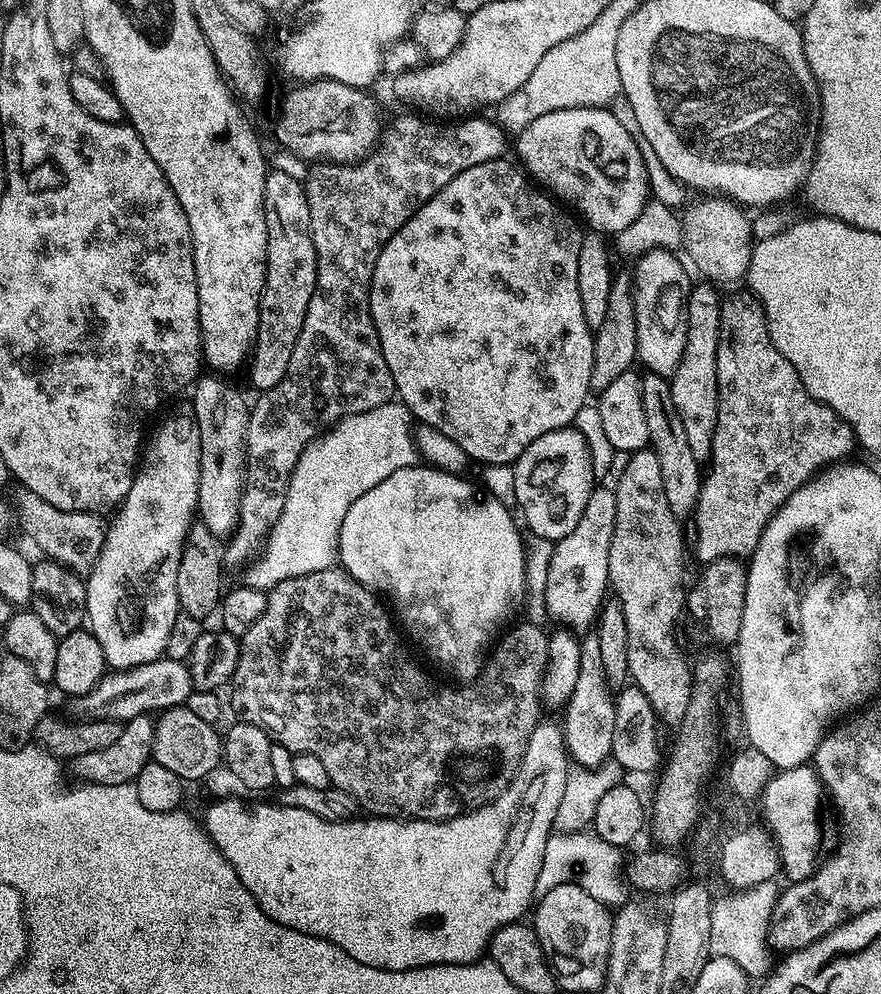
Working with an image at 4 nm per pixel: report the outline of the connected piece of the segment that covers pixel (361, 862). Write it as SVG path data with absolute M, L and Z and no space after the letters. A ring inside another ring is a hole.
M559 723L536 725L534 734L526 746L524 760L520 764L518 774L512 785L505 790L496 801L487 804L467 816L455 816L452 820L390 820L387 818L353 818L330 822L318 818L318 814L310 814L310 810L288 808L286 805L247 804L244 800L220 800L208 808L202 821L202 828L213 846L223 854L226 862L238 874L242 886L250 890L252 897L258 902L260 909L274 922L282 926L290 926L302 934L317 936L337 944L350 958L362 962L371 968L381 968L391 972L401 972L411 968L425 968L431 964L471 964L485 955L492 935L502 926L517 923L524 911L534 904L538 870L542 868L542 858L546 850L546 842L553 835L554 814L558 814L558 802L562 802L562 790L566 790L566 778L570 771L570 757L564 747L564 730Z

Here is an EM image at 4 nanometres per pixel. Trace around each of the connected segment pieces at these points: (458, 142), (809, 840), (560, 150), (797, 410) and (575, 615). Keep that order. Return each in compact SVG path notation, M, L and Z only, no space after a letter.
M400 116L393 124L392 129L383 133L382 139L379 141L376 151L368 156L367 159L361 160L359 164L320 164L317 165L312 173L309 174L308 180L304 184L304 193L308 199L310 206L310 230L312 231L312 241L314 242L314 254L316 255L316 289L310 298L310 306L306 310L306 322L302 322L302 334L298 334L298 342L294 342L294 354L290 354L290 366L286 366L286 374L282 378L282 382L278 382L278 386L268 388L264 392L259 393L255 398L256 405L251 405L248 413L248 429L246 430L246 463L244 465L244 489L240 495L240 513L236 519L236 527L232 529L227 537L228 549L225 550L224 556L222 552L222 560L225 565L228 564L244 564L257 559L258 553L268 543L268 536L272 533L272 527L278 522L278 518L282 514L282 506L286 506L286 494L290 486L290 478L294 474L294 468L298 466L300 455L307 450L308 445L313 440L317 439L325 430L337 424L339 420L345 420L347 416L354 414L362 414L374 410L380 404L389 403L393 399L396 387L394 386L394 378L390 374L390 366L386 366L386 358L382 358L382 346L378 342L378 334L376 327L372 321L370 314L370 302L368 295L370 294L370 286L372 285L372 275L374 274L374 266L378 262L378 254L382 254L382 246L386 246L386 242L390 242L390 238L395 232L404 225L419 208L434 194L438 194L438 190L442 190L442 186L446 186L446 182L450 182L458 174L462 174L462 170L466 170L470 166L478 166L482 162L490 162L491 160L499 160L505 155L504 146L496 134L497 129L490 128L490 124L486 120L476 120L480 118L464 118L459 122L433 122L431 119L423 118L419 120L416 116Z
M810 766L786 768L770 778L760 795L758 807L764 811L763 827L771 836L779 856L779 871L785 881L795 882L810 878L818 867L816 847L820 844L820 796L822 785Z
M607 107L567 108L542 114L515 140L523 171L573 213L581 212L583 223L588 223L593 232L617 234L626 230L650 200L642 155Z
M750 290L743 291L736 292L733 296L725 295L722 300L722 322L718 330L718 422L714 426L712 453L708 455L706 461L706 471L703 473L700 481L700 497L696 503L696 511L694 513L696 541L693 544L691 541L690 544L691 551L692 548L696 551L697 558L701 560L699 563L704 566L714 560L751 557L752 551L758 546L760 535L764 533L766 526L770 522L770 518L774 518L774 514L784 503L802 485L811 481L817 474L823 473L829 466L836 466L841 462L847 461L849 459L847 456L852 451L857 451L858 448L856 434L852 427L837 412L830 410L830 406L826 406L821 400L809 394L802 382L802 378L798 378L798 370L794 370L794 366L781 354L778 346L774 346L774 342L770 338L768 323L766 322L764 305L760 303L759 298Z
M593 487L590 498L586 498L586 510L582 510L582 518L578 518L578 526L566 534L566 538L555 541L551 545L552 557L550 570L546 573L546 598L544 605L553 621L561 622L576 634L588 634L593 631L599 617L600 608L610 592L608 583L608 567L610 566L610 542L614 538L614 518L618 518L618 498L611 487Z

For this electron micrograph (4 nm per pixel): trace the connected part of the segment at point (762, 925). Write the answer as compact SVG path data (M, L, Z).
M775 879L759 882L753 888L728 894L730 896L725 900L717 899L712 906L712 917L710 918L712 956L730 958L730 962L734 962L750 978L760 975L763 977L769 971L768 927L772 921L776 899L782 891L781 885L777 884Z

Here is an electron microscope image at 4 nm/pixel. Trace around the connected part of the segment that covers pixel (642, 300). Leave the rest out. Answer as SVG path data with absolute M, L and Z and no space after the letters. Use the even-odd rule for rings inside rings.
M654 249L646 252L637 261L638 270L634 278L636 290L636 354L639 363L647 371L665 378L671 378L682 350L686 346L688 329L688 289L690 279L680 265L679 255L675 251Z

